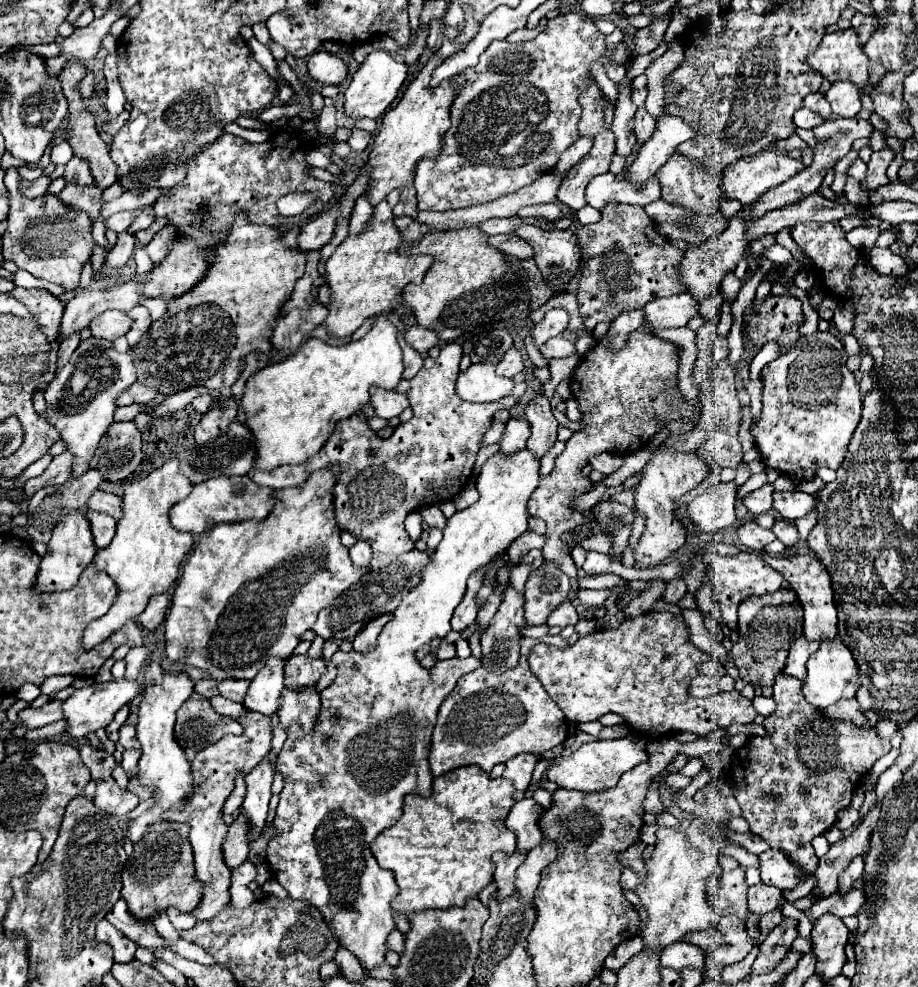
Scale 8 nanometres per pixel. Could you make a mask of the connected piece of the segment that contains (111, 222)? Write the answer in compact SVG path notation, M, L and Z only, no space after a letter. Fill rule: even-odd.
M118 212L118 214L114 214L114 216L110 216L108 220L106 220L106 228L110 228L110 230L114 230L116 234L120 234L120 232L124 232L124 230L128 230L128 226L132 224L132 214L130 212Z

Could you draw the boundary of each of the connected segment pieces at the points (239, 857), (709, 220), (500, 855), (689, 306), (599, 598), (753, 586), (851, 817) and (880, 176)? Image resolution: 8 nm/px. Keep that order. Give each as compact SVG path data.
M240 814L234 820L234 824L228 828L222 850L224 850L224 860L230 870L242 866L248 858L248 848L250 848L248 832L250 832L250 820L246 818L246 814Z
M674 152L670 156L670 160L664 164L664 168L660 168L656 178L658 178L660 188L662 188L662 200L666 200L670 204L680 204L684 208L690 208L696 214L696 224L702 228L702 234L706 238L718 236L726 230L728 222L720 214L720 210L716 208L716 200L718 200L716 182L704 172L702 164L698 164L696 160L680 154L680 152Z
M496 852L494 856L496 860L496 872L494 872L494 880L498 884L498 900L506 900L512 892L514 892L514 882L516 882L516 870L518 866L526 860L526 852L512 852L512 854L506 854L506 852Z
M686 292L678 296L668 296L660 300L652 300L644 306L646 326L652 328L676 328L686 326L686 322L698 316L696 300Z
M578 588L576 590L576 596L587 607L601 607L604 601L612 594L612 591L613 588L600 590Z
M740 552L738 556L732 556L732 558L724 558L718 566L718 572L716 572L716 578L714 578L714 598L716 602L720 604L722 608L722 614L724 614L724 624L730 628L730 630L736 630L736 610L738 610L738 604L752 596L752 594L768 594L768 592L776 592L782 588L782 582L784 578L768 568L764 564L764 560L760 560L760 554L758 552Z
M844 808L844 810L840 810L840 814L838 814L838 822L834 824L838 830L846 830L846 828L850 828L854 822L858 822L858 810L854 810L854 808Z
M884 148L880 152L874 152L872 158L870 158L870 162L868 162L866 180L862 180L860 186L866 190L866 188L878 188L878 186L886 184L888 182L886 168L892 162L892 158L894 158L894 152L890 148Z

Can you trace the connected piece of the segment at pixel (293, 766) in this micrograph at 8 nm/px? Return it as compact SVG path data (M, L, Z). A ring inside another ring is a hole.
M524 448L524 450L516 452L516 454L512 454L512 456L494 454L492 458L488 458L488 460L484 462L484 466L482 466L482 470L480 470L480 476L476 478L476 488L478 488L478 492L480 492L480 500L478 500L476 504L472 504L470 508L466 508L466 510L458 510L458 512L446 522L444 538L442 538L440 546L436 548L436 554L432 556L432 562L426 566L424 574L422 574L422 582L402 598L402 602L400 602L398 608L394 610L394 618L392 618L392 622L388 622L388 628L384 628L384 632L380 634L380 640L378 640L376 648L374 648L372 652L356 652L356 650L352 650L352 652L348 652L348 654L342 652L342 650L338 650L338 652L332 656L332 664L338 668L338 674L336 674L334 682L332 682L328 688L324 688L324 690L320 692L322 708L320 708L320 714L316 716L316 724L314 724L314 728L306 734L306 732L300 728L300 724L292 724L292 726L288 728L288 740L284 742L284 748L282 748L282 752L278 754L278 762L276 762L276 766L278 766L278 772L282 774L282 778L284 778L284 790L282 790L282 794L280 794L280 804L278 804L278 810L276 810L276 818L274 818L274 822L272 822L276 834L274 834L274 836L270 838L270 842L268 842L268 852L266 852L268 868L270 868L272 876L276 876L276 880L278 880L278 882L290 892L290 896L292 896L294 900L306 900L308 904L316 906L316 908L322 912L322 916L324 916L324 920L326 920L326 924L328 924L328 928L330 928L330 932L336 936L336 940L340 942L340 946L348 948L348 950L350 950L358 960L362 960L368 968L374 968L374 966L378 966L378 964L384 962L384 954L386 954L386 950L388 950L388 948L386 948L386 938L388 938L388 934L390 934L392 928L394 928L390 902L392 902L392 898L394 898L396 892L398 892L398 884L396 884L392 872L382 870L382 868L378 866L376 858L374 858L372 852L370 852L370 844L374 842L374 838L376 838L382 830L386 830L388 826L394 826L394 824L396 824L396 820L398 820L400 814L402 814L402 798L404 798L406 794L412 794L412 792L414 792L414 794L430 794L430 790L432 790L432 782L430 782L430 780L434 780L434 778L430 778L428 754L430 754L430 738L432 738L432 730L434 730L434 724L436 724L438 708L440 708L440 704L448 698L448 694L452 692L452 688L456 686L456 682L458 682L460 676L464 676L466 672L472 672L472 670L480 668L480 660L476 660L476 658L466 658L466 660L454 658L454 660L438 662L434 668L426 670L426 668L422 668L420 660L416 658L416 652L418 652L418 648L430 644L434 638L444 638L444 636L452 630L452 628L450 628L450 618L452 618L452 614L454 614L454 608L456 608L456 606L462 602L462 598L464 598L468 576L470 576L476 568L480 568L480 566L484 566L486 562L490 562L494 556L506 552L506 548L508 548L508 546L510 546L520 534L524 534L524 532L528 530L528 508L526 508L526 504L528 504L532 492L538 488L540 480L542 480L542 476L540 476L540 460L536 460L536 456L534 456L528 448Z

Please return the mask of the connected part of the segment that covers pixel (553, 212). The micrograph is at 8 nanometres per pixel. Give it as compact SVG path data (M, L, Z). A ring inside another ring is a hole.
M548 202L548 204L532 204L532 206L524 206L520 210L520 216L544 216L550 222L556 222L560 218L560 206L556 202Z

